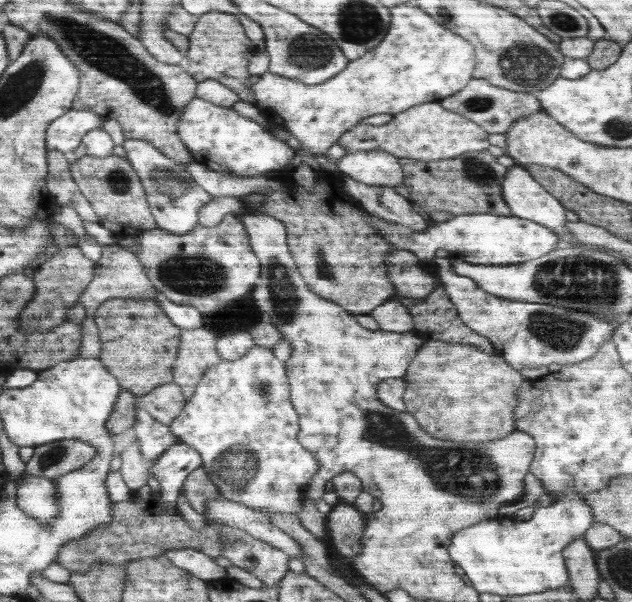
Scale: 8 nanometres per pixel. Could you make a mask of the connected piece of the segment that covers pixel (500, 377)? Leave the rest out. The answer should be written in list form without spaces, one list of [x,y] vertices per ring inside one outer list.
[[[440,340],[425,341],[408,365],[403,399],[405,410],[434,439],[458,443],[490,443],[508,437],[515,431],[515,408],[518,389],[525,383],[525,376],[514,370],[500,355],[488,354],[479,348],[446,343]]]

